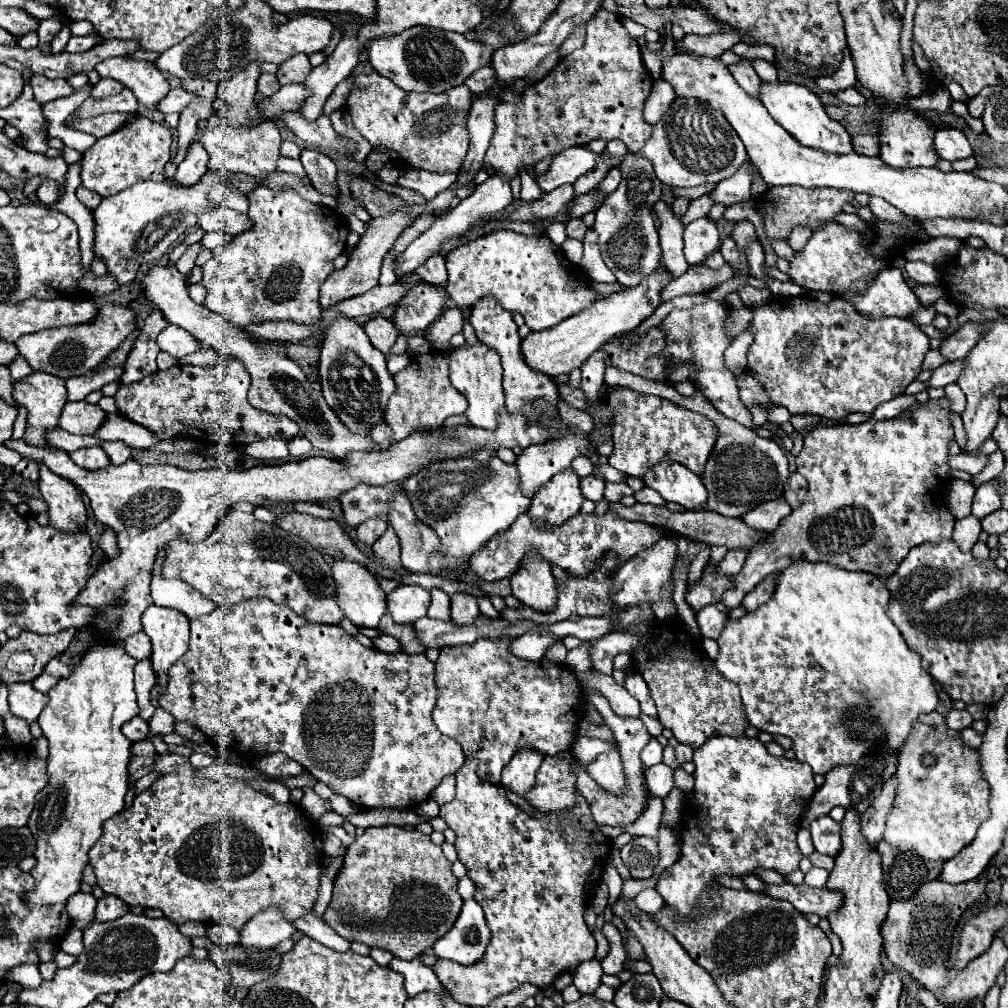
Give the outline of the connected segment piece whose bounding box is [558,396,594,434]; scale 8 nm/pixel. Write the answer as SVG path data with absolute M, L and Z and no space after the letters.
M560 396L560 402L563 406L561 406L561 409L560 406L558 406L558 411L561 419L568 427L577 426L586 434L589 434L593 430L594 422L590 415L583 410L573 408L568 404L565 404L564 406L562 396Z

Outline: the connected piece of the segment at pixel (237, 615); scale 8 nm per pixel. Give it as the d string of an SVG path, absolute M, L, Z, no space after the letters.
M248 599L238 605L228 605L228 607L216 607L212 613L196 617L190 621L190 647L172 665L170 673L170 683L160 699L160 707L166 709L168 713L174 715L176 721L188 721L196 725L216 747L222 749L228 747L230 751L238 753L254 753L256 755L268 755L282 751L294 761L298 761L310 775L314 775L318 781L326 783L334 793L348 797L356 807L362 809L376 809L376 807L386 807L386 809L408 809L416 803L422 803L430 797L434 787L446 777L454 775L462 763L464 763L464 751L462 747L452 741L450 737L442 735L436 725L432 723L432 709L438 699L438 685L436 685L436 671L434 663L426 659L426 655L408 655L408 653L394 653L386 655L376 649L368 649L360 645L360 641L346 633L340 625L326 625L326 623L312 623L306 617L300 617L292 613L292 609L276 605L268 599Z

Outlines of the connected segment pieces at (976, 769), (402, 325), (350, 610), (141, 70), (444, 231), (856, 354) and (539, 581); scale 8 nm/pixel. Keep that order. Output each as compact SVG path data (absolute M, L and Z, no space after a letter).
M928 713L916 721L908 745L898 755L898 771L894 777L898 779L898 789L894 807L886 817L884 839L902 851L916 851L922 859L948 861L974 841L980 823L990 817L990 785L982 773L980 751L964 745L960 733L950 729L940 713Z
M420 281L420 285L414 285L398 303L398 309L392 317L398 333L406 335L408 331L430 327L430 323L440 317L446 305L446 297L448 293L444 289L432 289L432 285L424 281Z
M332 563L332 573L338 583L338 605L346 617L358 627L378 627L382 613L386 613L386 593L378 581L358 563Z
M110 57L96 65L100 77L110 77L130 87L138 101L148 109L158 109L158 103L168 95L170 85L164 75L148 61L126 57Z
M494 175L494 177L488 177L482 185L476 185L476 191L474 191L470 197L462 199L462 201L460 201L456 207L452 207L446 215L436 217L436 219L432 221L432 225L430 225L412 245L408 245L406 253L400 255L400 271L402 271L404 275L414 273L416 267L424 265L424 261L426 261L428 257L432 257L434 253L440 251L442 243L446 243L446 241L452 239L452 237L464 235L478 219L494 217L494 213L504 211L512 201L514 201L514 199L512 199L512 193L510 193L510 183L504 181L504 179L500 179L500 177L496 177L496 175Z
M802 295L786 301L774 299L766 307L754 309L750 327L756 339L748 349L748 369L758 373L772 403L784 405L790 413L814 413L826 419L842 419L850 413L872 413L884 401L902 395L922 371L922 359L930 349L926 333L912 321L898 317L868 319L840 297L834 297L830 303Z
M528 559L524 565L512 575L512 595L532 607L538 613L550 613L556 607L556 579L548 563L538 559Z

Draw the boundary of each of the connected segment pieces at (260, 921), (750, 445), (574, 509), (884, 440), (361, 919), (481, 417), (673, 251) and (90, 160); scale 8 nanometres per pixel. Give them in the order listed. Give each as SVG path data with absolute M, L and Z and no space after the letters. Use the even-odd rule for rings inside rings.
M272 905L270 909L258 913L244 925L240 931L242 941L240 945L244 947L260 947L260 949L270 949L276 947L280 941L292 937L296 931L294 923L284 917L284 913Z
M606 367L606 385L610 387L628 387L640 393L650 393L650 395L660 395L664 399L670 399L674 403L680 403L680 407L686 407L690 411L702 413L706 417L710 417L710 421L716 423L718 427L718 443L714 445L710 459L706 463L706 471L704 471L704 485L708 487L708 509L726 515L726 517L742 517L748 509L770 501L770 499L778 499L782 497L782 487L784 481L790 477L790 469L788 469L788 459L784 455L784 451L772 441L772 439L762 439L758 435L754 435L754 431L750 431L748 427L724 417L722 413L718 413L712 403L702 397L700 391L696 391L694 397L682 397L676 389L658 383L658 381L648 381L640 375L634 373L626 373L622 369L616 367Z
M572 467L554 475L544 491L538 491L532 499L528 513L540 523L564 523L568 517L576 515L584 503L580 493L580 477Z
M940 399L928 401L918 411L902 419L866 421L860 425L820 425L812 429L796 457L798 471L808 481L808 499L800 509L794 509L788 517L784 517L784 521L780 521L780 529L768 535L768 545L760 545L760 549L748 553L742 571L732 577L732 589L722 593L720 601L726 609L732 611L738 607L744 595L750 593L766 575L786 569L794 561L824 561L848 571L892 575L912 547L926 541L950 539L956 519L944 503L944 491L950 479L950 467L946 463L948 439L954 435L948 411L948 401ZM884 543L892 549L892 557L884 557Z
M396 825L368 827L362 837L356 837L354 843L348 845L346 855L344 855L344 865L342 865L338 877L336 877L336 883L334 883L332 901L330 901L330 905L328 905L328 909L324 911L322 917L324 917L324 921L326 921L340 937L344 937L344 939L348 939L348 941L360 941L360 943L364 943L364 945L368 945L368 947L386 949L386 951L390 951L390 953L392 953L394 957L398 957L398 959L414 959L414 957L420 957L420 955L424 953L424 949L432 947L440 937L444 937L444 935L450 931L450 927L454 925L454 921L458 919L460 909L462 909L462 897L460 897L460 893L458 893L458 889L456 889L456 883L458 883L458 879L456 879L454 873L452 873L452 863L444 857L442 849L432 843L432 839L430 839L428 835L424 835L424 833L416 831L416 829L404 829L404 827L396 827Z
M476 343L474 347L462 345L452 349L450 351L450 381L468 399L468 409L464 413L468 417L468 425L496 429L498 413L504 409L502 365L500 365L500 357L496 357L496 351L488 349L482 343Z
M658 201L652 207L653 213L660 219L660 245L662 245L662 265L672 271L674 277L682 275L688 269L688 263L682 253L682 229L680 219L672 213L672 207L664 201Z
M136 113L128 125L122 125L114 133L100 137L82 159L82 185L96 191L102 197L116 195L138 181L164 181L164 165L170 161L172 133L168 127L150 121L148 117Z

